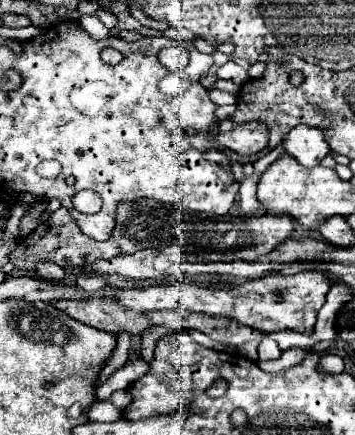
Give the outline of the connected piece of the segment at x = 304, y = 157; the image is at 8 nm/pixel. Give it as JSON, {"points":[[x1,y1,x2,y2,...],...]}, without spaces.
{"points":[[297,125,285,137,285,151,301,165,311,169,313,165,319,165,321,159,329,153,329,143,325,141,321,129]]}

